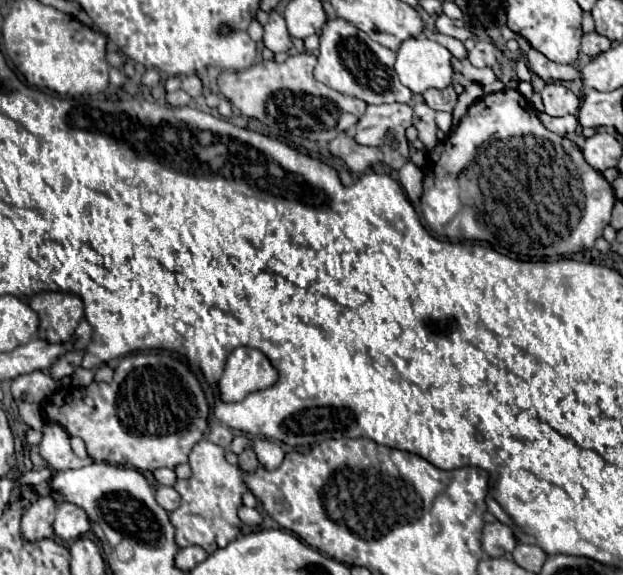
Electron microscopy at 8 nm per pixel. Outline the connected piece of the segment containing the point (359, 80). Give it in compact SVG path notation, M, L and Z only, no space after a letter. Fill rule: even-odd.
M335 17L327 19L321 27L319 35L319 57L315 65L315 79L325 83L327 87L353 95L357 99L363 99L369 105L381 105L381 103L411 103L411 91L401 85L397 71L395 71L395 53L391 49L385 49L383 45L369 39L361 29L357 29L353 23Z

